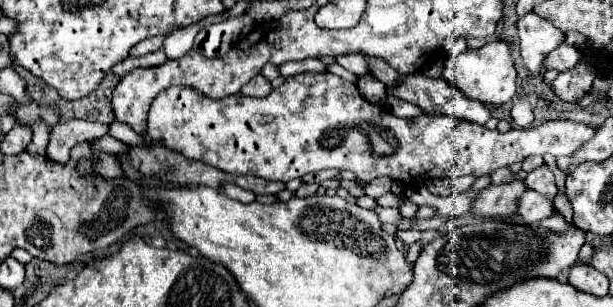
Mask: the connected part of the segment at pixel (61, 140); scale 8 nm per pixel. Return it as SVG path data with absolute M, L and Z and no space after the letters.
M68 120L68 122L60 122L50 134L52 136L50 136L46 156L52 158L54 162L64 164L64 162L68 162L70 148L76 146L78 142L108 136L108 124L90 122L90 120Z

